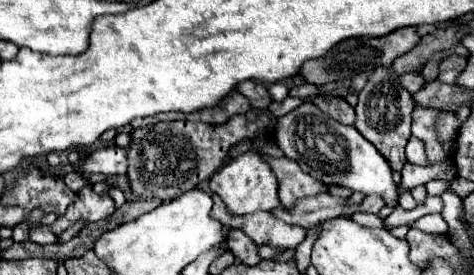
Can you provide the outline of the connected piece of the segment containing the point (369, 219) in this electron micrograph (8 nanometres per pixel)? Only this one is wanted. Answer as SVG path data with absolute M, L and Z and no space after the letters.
M357 213L351 219L357 221L359 225L367 225L367 227L385 227L385 219L381 219L379 215L373 215L373 213Z

